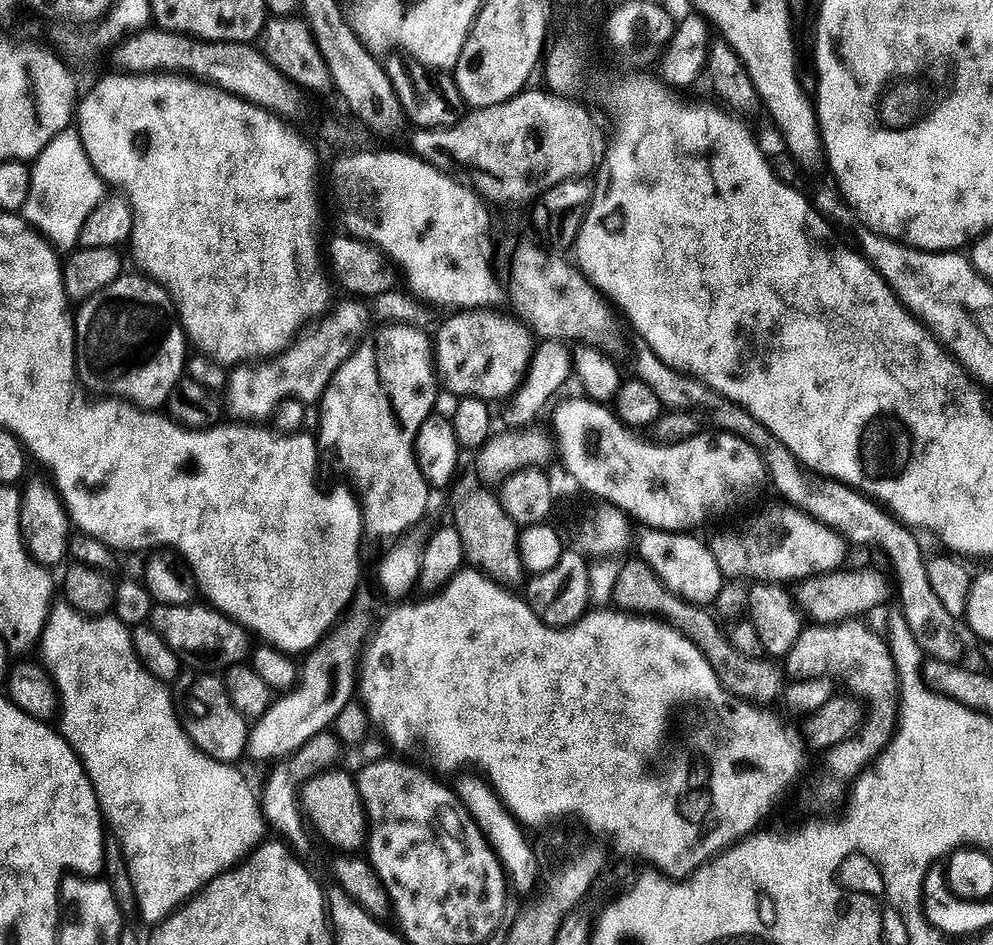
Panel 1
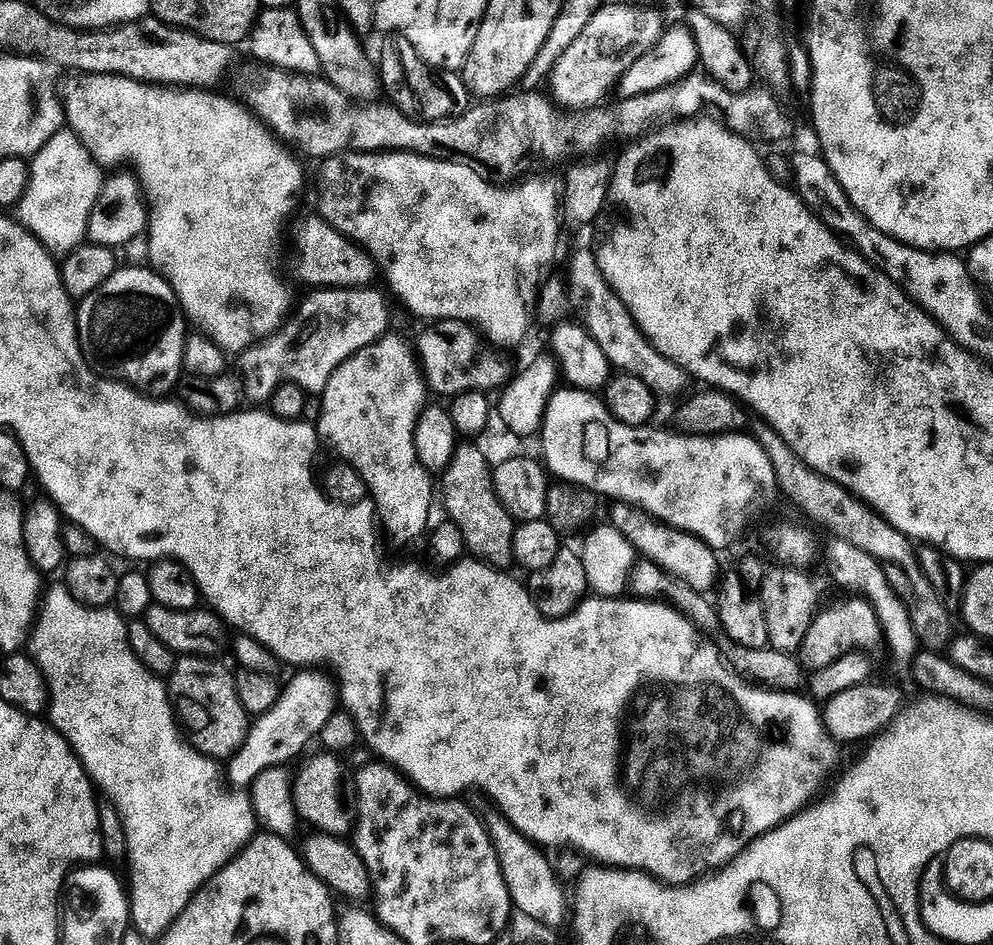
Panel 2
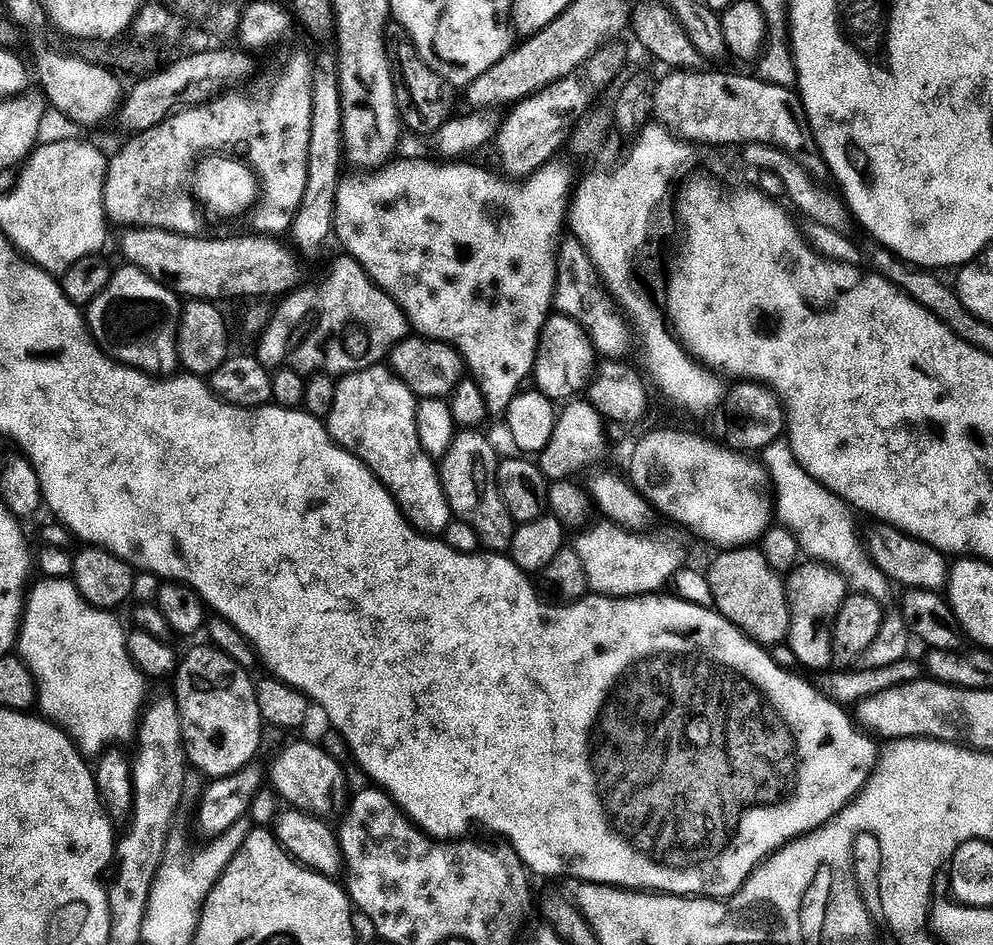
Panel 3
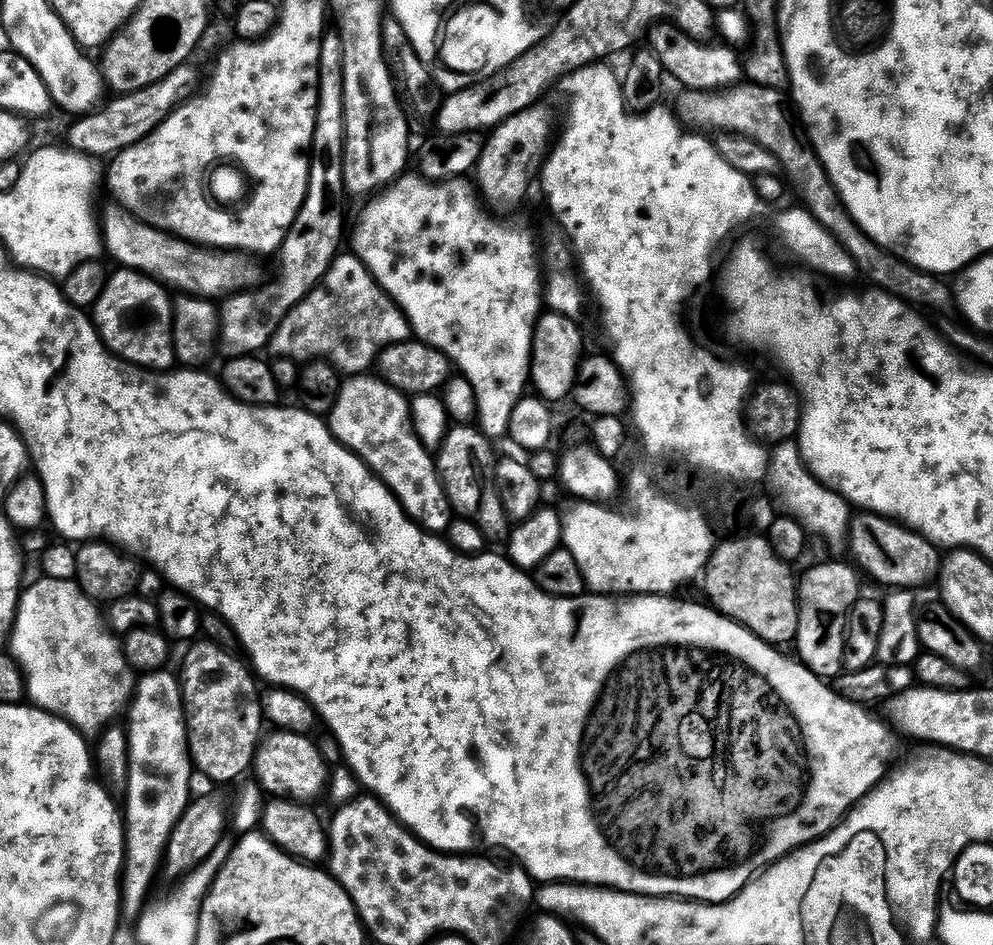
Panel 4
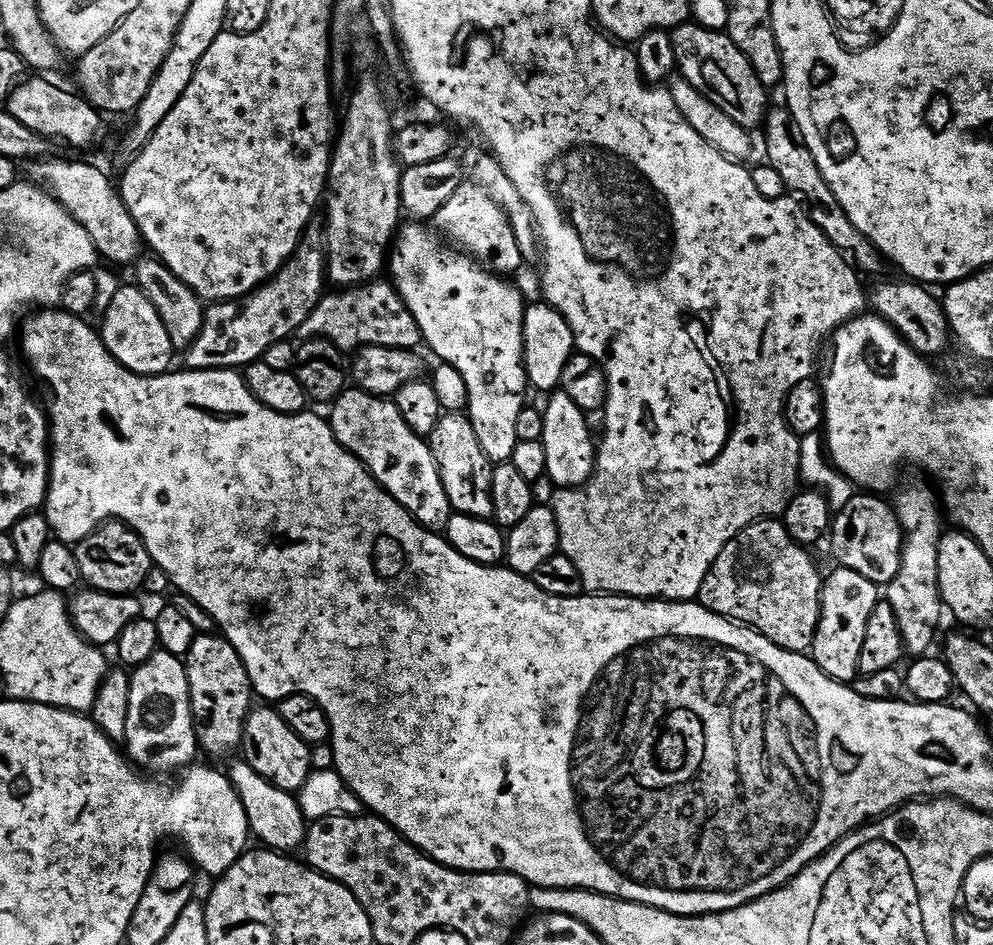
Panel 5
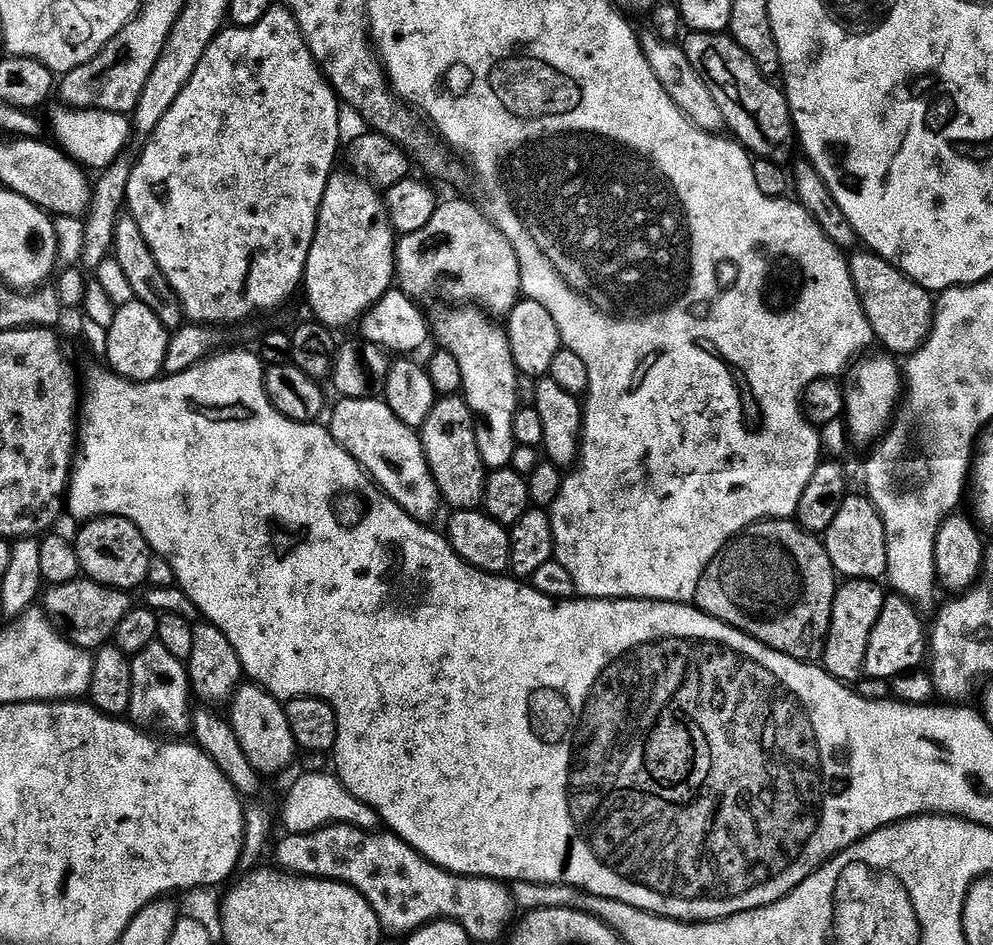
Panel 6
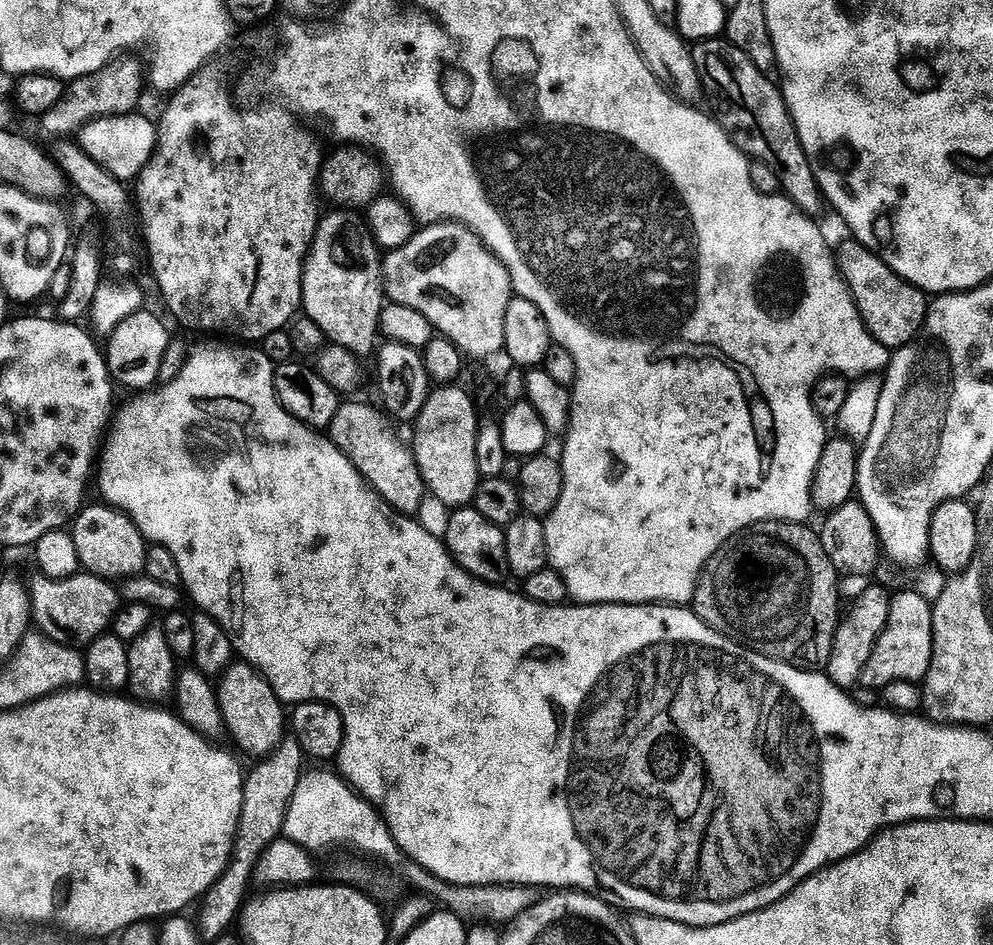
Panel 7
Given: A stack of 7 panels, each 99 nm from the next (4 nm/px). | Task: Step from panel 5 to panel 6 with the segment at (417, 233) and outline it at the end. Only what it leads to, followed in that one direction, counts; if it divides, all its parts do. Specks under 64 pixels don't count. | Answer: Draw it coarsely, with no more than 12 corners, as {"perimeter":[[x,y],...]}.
{"perimeter":[[475,306],[430,332],[462,369],[485,469],[511,465],[521,377],[508,333]]}

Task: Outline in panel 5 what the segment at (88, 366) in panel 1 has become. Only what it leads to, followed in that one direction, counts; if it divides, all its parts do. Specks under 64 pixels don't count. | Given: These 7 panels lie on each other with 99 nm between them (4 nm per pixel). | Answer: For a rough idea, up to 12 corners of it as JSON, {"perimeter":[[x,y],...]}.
{"perimeter":[[137,286],[104,312],[112,357],[139,376],[173,367],[171,334]]}

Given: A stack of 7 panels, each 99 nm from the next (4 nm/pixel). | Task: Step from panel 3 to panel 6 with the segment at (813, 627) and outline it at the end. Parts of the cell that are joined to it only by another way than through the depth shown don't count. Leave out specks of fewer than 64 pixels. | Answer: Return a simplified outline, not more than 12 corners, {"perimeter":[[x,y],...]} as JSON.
{"perimeter":[[874,580],[836,589],[822,667],[842,684],[864,676],[882,614]]}

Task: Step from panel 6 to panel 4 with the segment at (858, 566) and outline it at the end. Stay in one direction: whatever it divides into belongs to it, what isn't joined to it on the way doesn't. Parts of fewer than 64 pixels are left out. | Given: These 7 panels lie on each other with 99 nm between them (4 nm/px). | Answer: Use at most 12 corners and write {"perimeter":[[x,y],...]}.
{"perimeter":[[853,515],[851,559],[892,590],[935,581],[941,549],[887,516]]}

